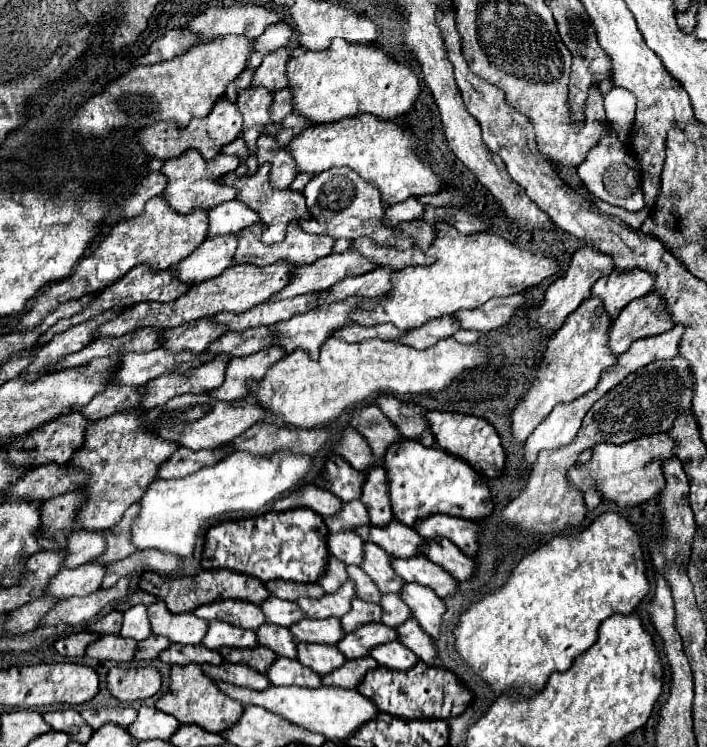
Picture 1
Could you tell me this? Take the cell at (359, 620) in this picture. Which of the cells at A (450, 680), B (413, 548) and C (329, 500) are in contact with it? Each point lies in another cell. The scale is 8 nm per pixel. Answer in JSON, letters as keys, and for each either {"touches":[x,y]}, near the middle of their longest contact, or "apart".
{"A":"apart","B":"apart","C":"apart"}

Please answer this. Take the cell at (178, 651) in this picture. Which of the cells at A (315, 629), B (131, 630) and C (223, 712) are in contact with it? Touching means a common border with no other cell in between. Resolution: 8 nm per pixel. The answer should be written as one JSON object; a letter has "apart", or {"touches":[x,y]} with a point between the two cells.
{"A":"apart","B":"apart","C":{"touches":[186,664]}}

